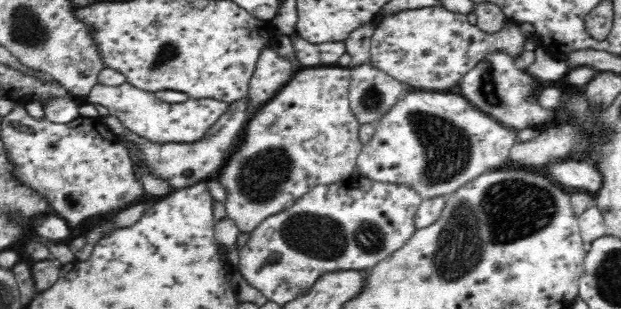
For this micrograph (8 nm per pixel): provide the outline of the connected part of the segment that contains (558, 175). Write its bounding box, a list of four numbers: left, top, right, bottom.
[550,159,604,196]

